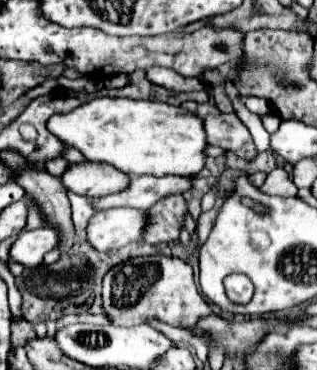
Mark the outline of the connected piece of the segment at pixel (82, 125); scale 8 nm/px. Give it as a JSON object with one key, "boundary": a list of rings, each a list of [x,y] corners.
{"boundary":[[[98,97],[70,113],[48,119],[48,131],[78,147],[88,161],[108,163],[126,175],[196,175],[204,167],[206,133],[202,119],[182,107],[126,97]]]}

